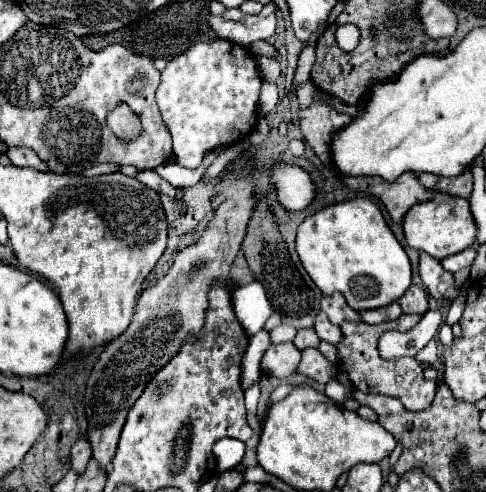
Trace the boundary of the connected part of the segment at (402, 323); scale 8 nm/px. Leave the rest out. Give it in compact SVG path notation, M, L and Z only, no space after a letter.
M401 314L397 320L383 322L383 324L361 324L361 322L345 322L341 324L343 330L343 342L337 344L337 358L339 358L339 368L341 372L349 378L349 382L369 394L385 394L401 400L401 404L407 410L425 410L435 398L437 392L437 382L431 382L423 376L423 364L417 358L399 358L399 360L383 360L377 352L377 338L385 330L409 330L413 328L423 316L421 314Z

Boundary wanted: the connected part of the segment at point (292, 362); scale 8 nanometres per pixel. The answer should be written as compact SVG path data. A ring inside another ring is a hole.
M293 342L271 344L261 358L261 372L275 378L287 378L297 370L299 360L301 352L295 348Z

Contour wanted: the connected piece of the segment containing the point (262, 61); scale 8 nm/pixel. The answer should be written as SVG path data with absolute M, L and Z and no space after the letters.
M261 56L261 58L257 58L257 64L259 64L259 72L261 72L263 80L275 82L279 78L279 62L275 58Z

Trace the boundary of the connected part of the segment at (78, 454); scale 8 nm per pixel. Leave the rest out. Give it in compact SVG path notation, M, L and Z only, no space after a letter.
M79 438L79 440L71 446L71 454L69 454L69 460L71 460L73 470L83 472L83 470L85 470L85 464L89 462L89 454L91 454L89 440L87 440L87 438Z

